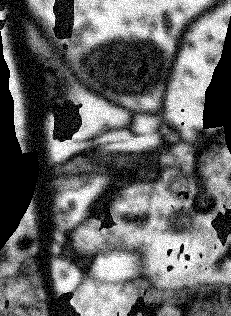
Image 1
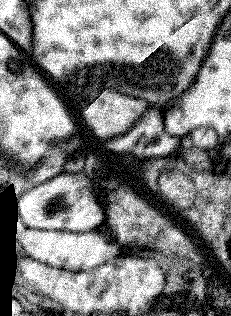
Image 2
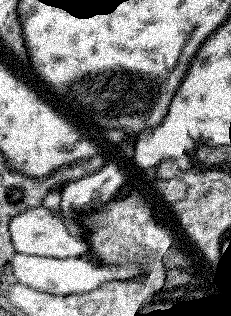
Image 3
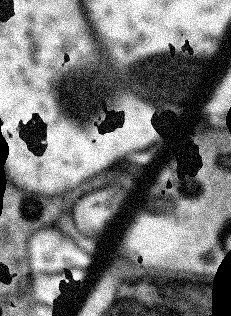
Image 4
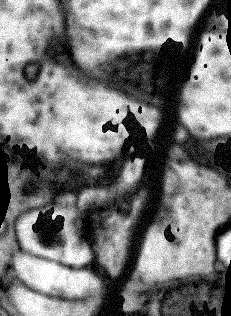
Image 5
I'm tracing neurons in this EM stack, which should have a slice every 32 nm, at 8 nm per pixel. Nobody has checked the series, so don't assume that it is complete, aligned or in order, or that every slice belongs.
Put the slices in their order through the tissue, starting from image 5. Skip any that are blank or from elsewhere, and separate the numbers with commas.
5, 2, 3, 4, 1

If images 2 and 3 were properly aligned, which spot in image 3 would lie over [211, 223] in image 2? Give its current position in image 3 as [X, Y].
[210, 210]

